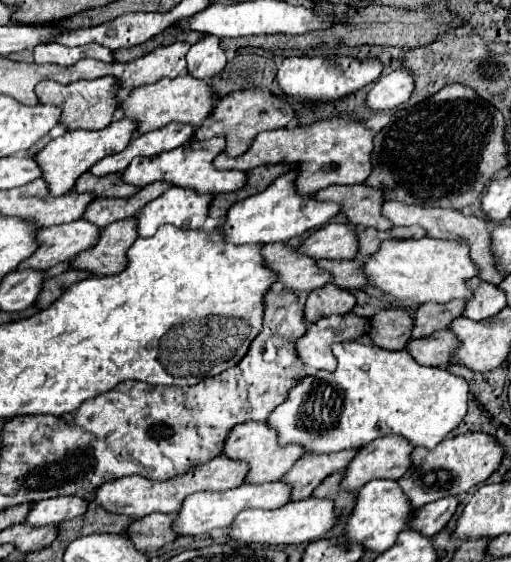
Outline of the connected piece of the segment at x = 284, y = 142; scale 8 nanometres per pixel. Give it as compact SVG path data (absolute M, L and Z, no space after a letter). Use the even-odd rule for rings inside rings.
M332 117L306 127L278 129L260 133L252 147L240 157L226 157L224 153L214 159L216 169L242 169L250 171L260 165L286 163L296 165L298 171L298 193L314 195L330 185L354 185L364 183L372 173L372 141L376 131L364 127L360 121L348 121L342 117Z

